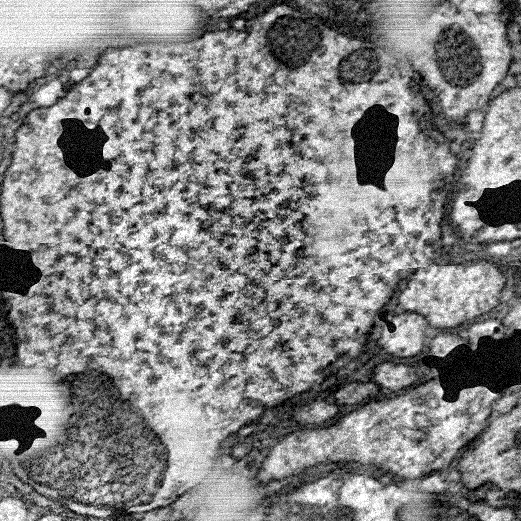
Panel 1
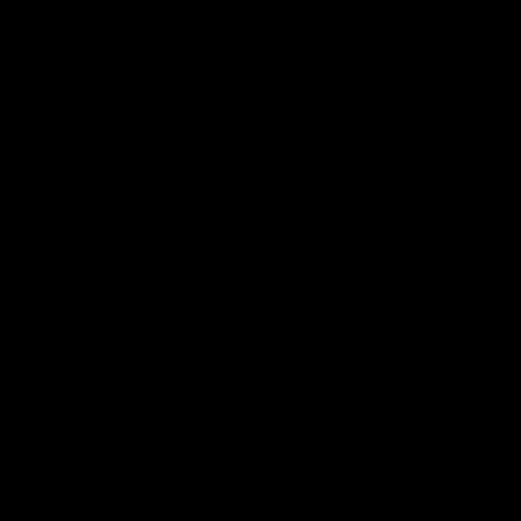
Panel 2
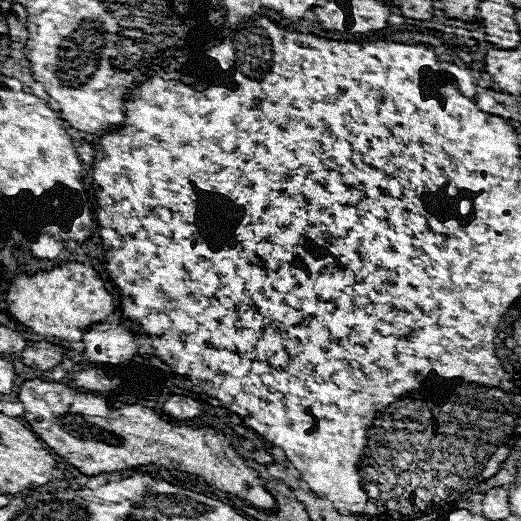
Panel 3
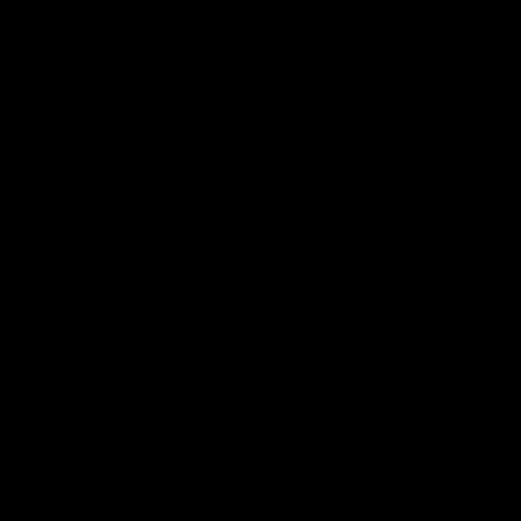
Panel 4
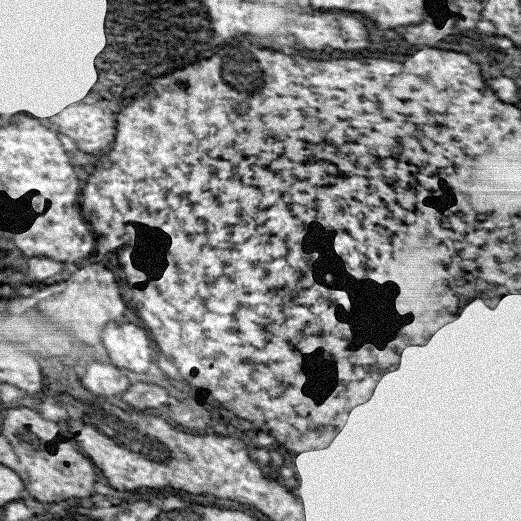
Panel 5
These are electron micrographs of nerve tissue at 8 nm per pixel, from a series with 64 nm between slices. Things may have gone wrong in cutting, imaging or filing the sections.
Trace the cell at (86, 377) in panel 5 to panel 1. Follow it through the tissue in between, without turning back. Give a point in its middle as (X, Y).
(392, 377)

